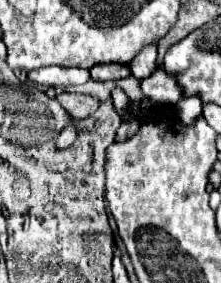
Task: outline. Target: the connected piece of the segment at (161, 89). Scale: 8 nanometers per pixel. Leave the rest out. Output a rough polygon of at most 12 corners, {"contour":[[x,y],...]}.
{"contour":[[158,68],[142,80],[146,98],[178,104],[184,98],[178,78]]}

